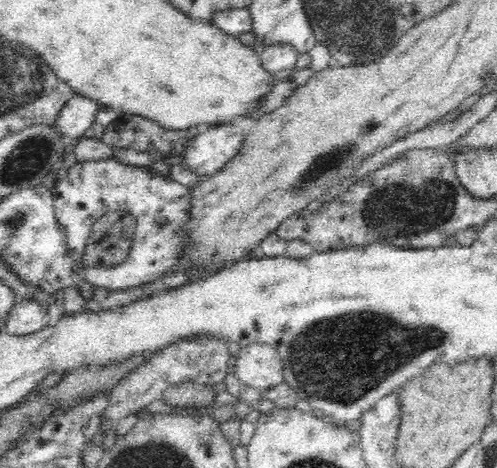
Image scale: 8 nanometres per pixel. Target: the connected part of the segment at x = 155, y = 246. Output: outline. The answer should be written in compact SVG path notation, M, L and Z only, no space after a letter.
M112 157L78 161L67 170L65 178L57 179L53 192L56 218L68 232L70 257L76 263L83 261L94 218L98 222L102 216L118 210L136 218L137 226L127 260L110 267L86 266L81 274L88 282L108 290L126 290L152 282L179 264L183 256L180 230L189 218L191 187L175 182L169 176L152 173L146 167L127 165Z

